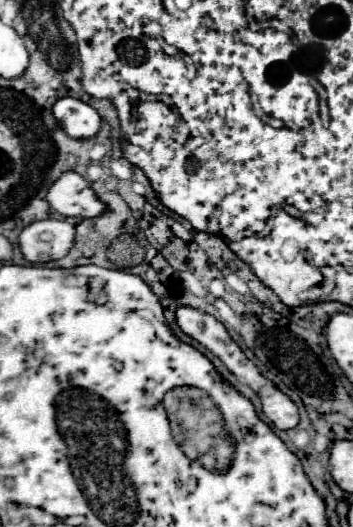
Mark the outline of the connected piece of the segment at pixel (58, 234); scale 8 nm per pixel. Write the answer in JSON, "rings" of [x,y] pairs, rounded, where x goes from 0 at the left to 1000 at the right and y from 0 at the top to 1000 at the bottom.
{"rings":[[[113,417],[57,444],[57,474],[79,497],[142,497],[181,490],[210,463],[210,429],[187,417]]]}

